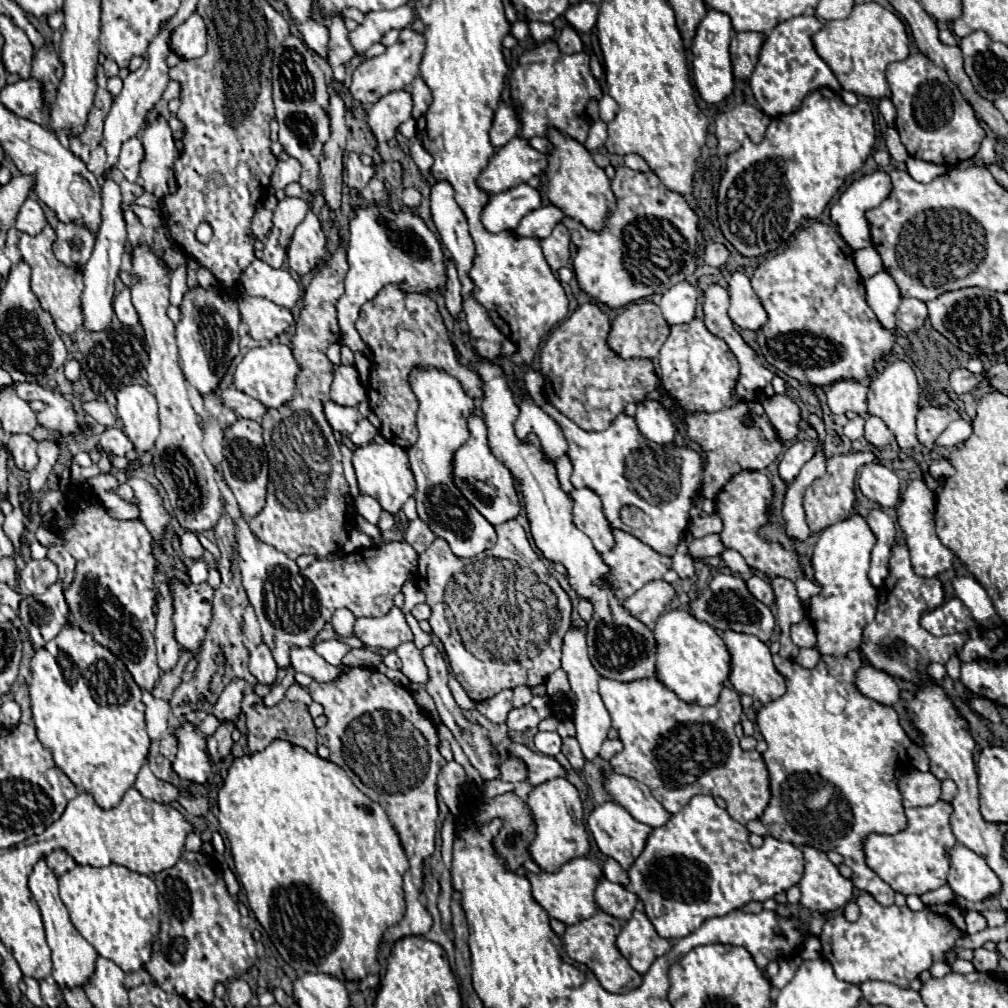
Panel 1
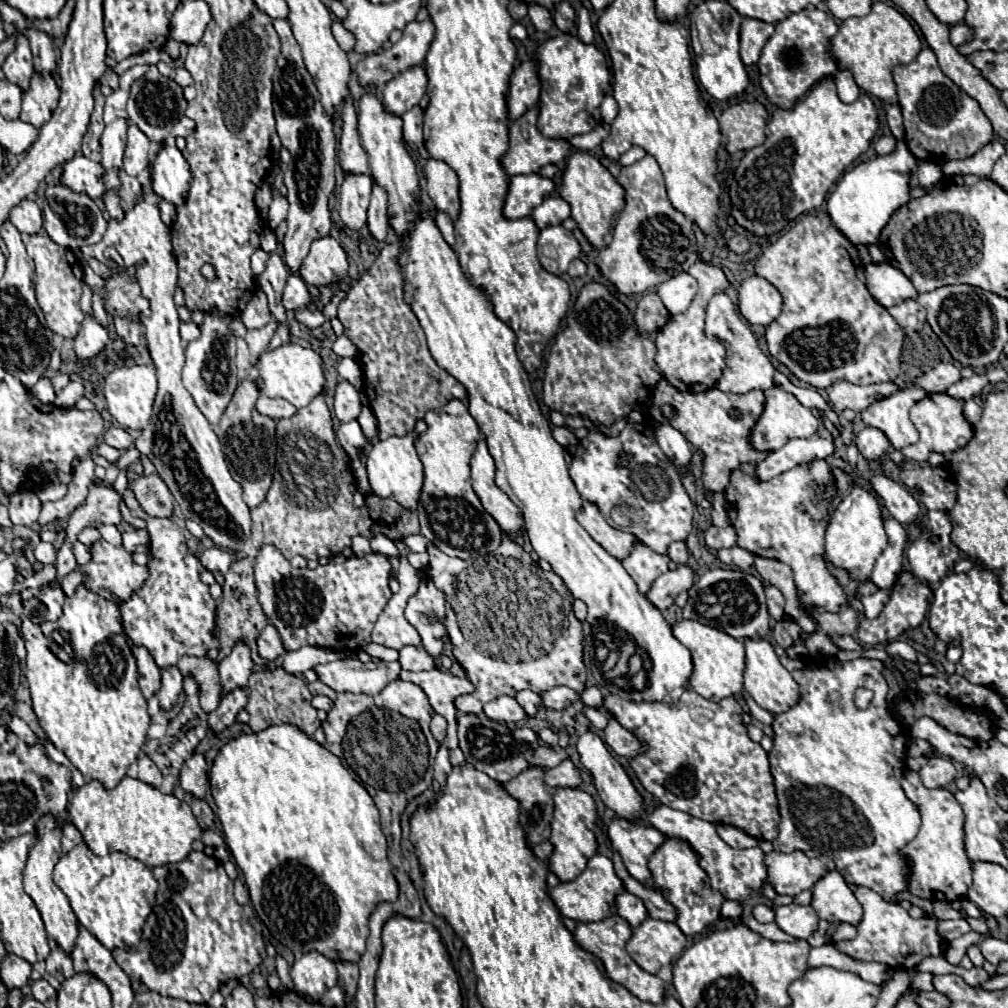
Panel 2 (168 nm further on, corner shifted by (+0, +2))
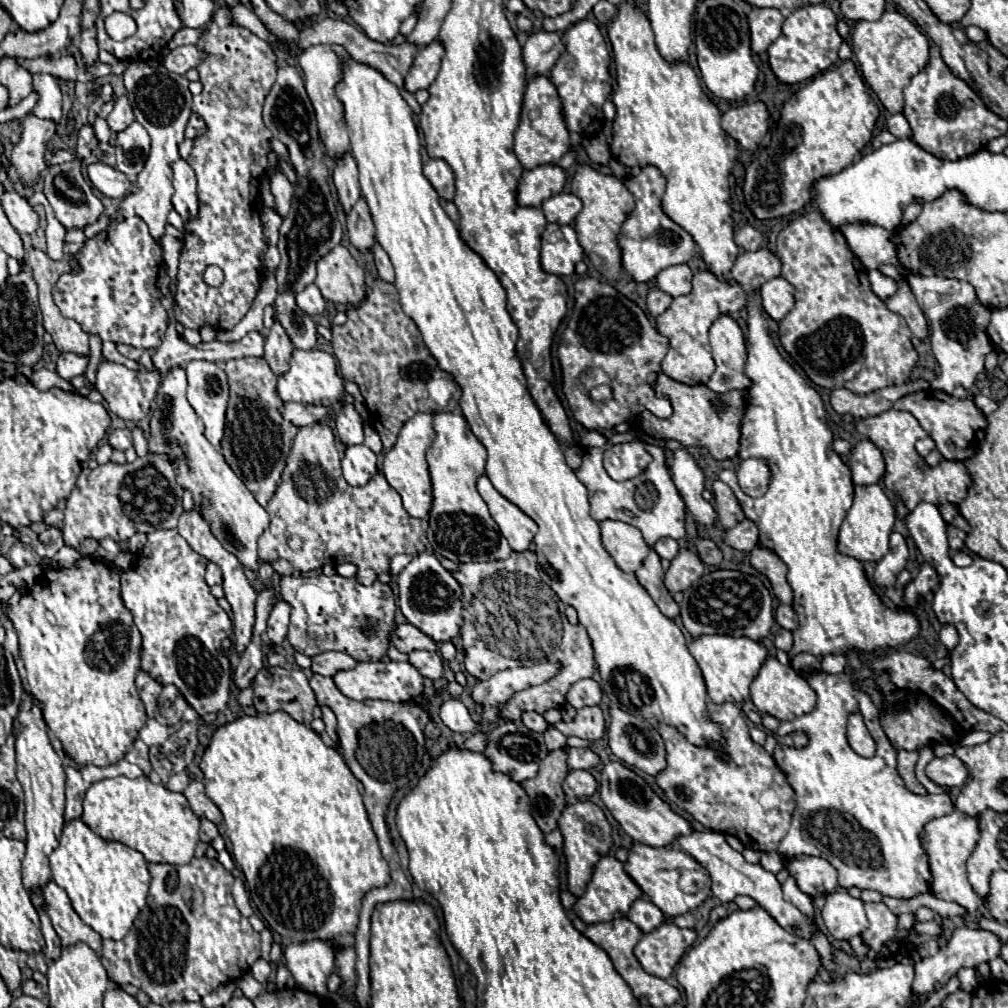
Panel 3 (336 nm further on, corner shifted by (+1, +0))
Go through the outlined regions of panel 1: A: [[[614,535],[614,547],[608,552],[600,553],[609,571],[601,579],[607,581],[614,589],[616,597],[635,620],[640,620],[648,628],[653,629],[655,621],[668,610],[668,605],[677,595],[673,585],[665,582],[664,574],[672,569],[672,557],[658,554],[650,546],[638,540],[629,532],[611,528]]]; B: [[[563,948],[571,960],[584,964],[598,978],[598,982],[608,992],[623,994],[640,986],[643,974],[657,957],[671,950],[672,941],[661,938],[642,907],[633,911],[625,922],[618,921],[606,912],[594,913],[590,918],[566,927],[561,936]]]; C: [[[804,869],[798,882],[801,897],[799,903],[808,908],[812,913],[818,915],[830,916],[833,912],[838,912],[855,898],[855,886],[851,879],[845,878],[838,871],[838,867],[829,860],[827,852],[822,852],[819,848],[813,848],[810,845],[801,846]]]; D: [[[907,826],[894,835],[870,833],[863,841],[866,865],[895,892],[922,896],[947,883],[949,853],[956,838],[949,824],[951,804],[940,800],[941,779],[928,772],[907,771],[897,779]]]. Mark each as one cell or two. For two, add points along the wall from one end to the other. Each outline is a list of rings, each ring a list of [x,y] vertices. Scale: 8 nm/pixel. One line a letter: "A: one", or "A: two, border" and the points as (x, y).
A: two, border (662, 579), (653, 579), (645, 583), (621, 601)
B: two, border (622, 922), (615, 937), (615, 947), (642, 975)
C: one
D: two, border (939, 800), (930, 805), (913, 806), (905, 809)

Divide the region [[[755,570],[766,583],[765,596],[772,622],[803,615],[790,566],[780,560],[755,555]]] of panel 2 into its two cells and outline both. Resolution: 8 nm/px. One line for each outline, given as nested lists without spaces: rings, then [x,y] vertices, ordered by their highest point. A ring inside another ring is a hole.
[[[755,555],[753,566],[766,585],[772,585],[780,590],[785,601],[784,610],[787,617],[795,619],[802,616],[803,610],[798,603],[796,583],[790,566],[780,560],[758,555]]]
[[[766,585],[765,596],[767,598],[767,608],[772,622],[787,619],[788,617],[784,610],[785,601],[780,590],[772,585]]]

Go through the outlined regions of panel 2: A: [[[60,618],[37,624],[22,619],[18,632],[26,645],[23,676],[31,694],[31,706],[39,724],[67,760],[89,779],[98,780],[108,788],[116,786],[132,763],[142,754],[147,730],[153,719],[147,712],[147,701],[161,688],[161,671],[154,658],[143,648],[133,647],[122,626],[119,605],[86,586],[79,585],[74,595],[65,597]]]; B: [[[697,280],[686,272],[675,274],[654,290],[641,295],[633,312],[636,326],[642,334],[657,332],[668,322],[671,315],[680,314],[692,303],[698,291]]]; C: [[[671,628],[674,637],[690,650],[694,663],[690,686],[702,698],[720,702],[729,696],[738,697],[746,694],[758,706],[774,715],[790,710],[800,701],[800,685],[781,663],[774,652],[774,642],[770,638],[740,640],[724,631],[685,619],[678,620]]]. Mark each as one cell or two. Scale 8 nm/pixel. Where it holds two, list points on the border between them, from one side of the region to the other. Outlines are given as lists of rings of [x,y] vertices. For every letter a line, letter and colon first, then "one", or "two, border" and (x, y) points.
A: two, border (133, 647), (132, 652), (136, 662), (139, 690), (147, 700)
B: two, border (653, 290), (662, 302), (670, 315)
C: two, border (743, 640), (745, 659), (742, 690), (744, 693)

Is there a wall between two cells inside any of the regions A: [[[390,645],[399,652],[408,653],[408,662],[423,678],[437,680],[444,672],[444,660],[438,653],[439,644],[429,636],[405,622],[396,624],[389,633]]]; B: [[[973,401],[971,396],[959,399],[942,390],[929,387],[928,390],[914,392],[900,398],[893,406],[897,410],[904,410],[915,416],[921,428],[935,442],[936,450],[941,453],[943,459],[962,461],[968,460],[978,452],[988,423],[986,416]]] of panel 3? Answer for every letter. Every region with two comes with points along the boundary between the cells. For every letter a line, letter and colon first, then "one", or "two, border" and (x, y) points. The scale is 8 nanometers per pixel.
A: two, border (437, 651), (412, 649), (407, 652)
B: one

